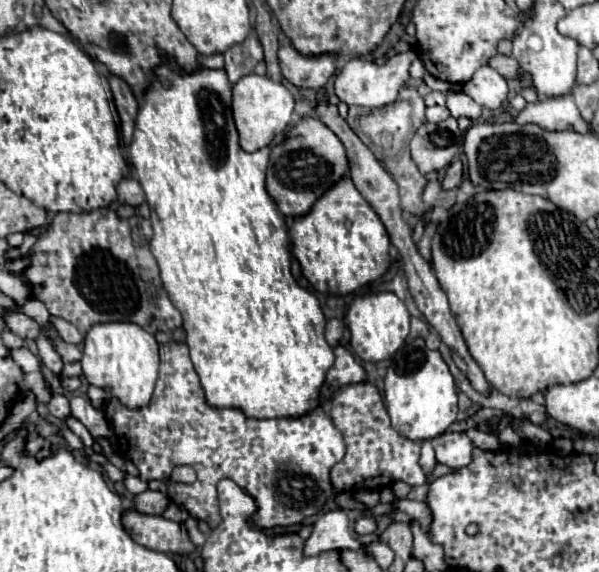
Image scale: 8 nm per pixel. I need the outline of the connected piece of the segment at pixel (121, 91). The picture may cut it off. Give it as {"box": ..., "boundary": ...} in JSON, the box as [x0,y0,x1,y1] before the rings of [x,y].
{"box":[108,75,138,145],"boundary":[[[108,75],[112,95],[114,95],[114,105],[120,115],[120,127],[122,127],[122,143],[130,145],[132,143],[132,133],[136,125],[136,115],[138,115],[138,99],[134,97],[132,89],[118,77]]]}

